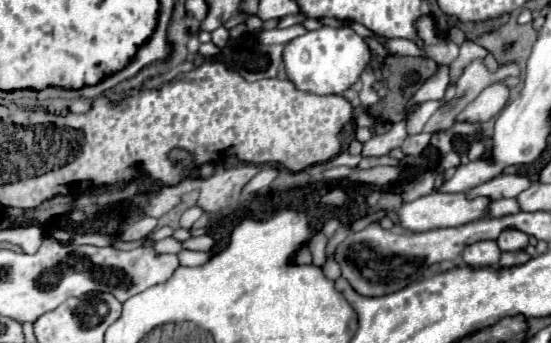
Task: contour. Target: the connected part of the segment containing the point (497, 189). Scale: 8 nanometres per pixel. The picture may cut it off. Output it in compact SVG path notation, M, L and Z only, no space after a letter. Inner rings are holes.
M500 174L484 184L478 184L466 192L466 198L478 198L486 196L490 200L500 200L500 198L514 198L524 190L524 186L530 186L530 180L526 176L516 176L516 174Z

